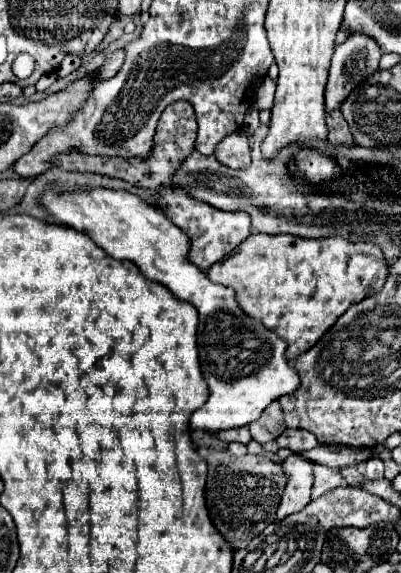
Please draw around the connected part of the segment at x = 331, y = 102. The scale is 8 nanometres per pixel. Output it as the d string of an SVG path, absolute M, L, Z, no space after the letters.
M353 34L347 42L335 46L325 88L325 106L329 114L331 110L341 110L343 98L347 98L363 78L369 78L377 70L379 58L379 46L361 34Z

